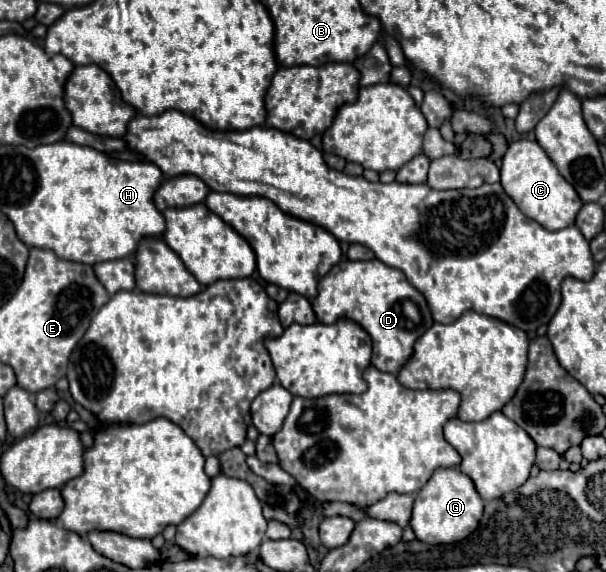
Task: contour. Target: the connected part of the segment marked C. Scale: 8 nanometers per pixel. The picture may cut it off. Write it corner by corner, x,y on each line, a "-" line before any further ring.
536,140
512,142
502,158
500,176
506,194
514,200
524,216
536,220
546,230
562,230
574,226
578,208
582,208
584,202
580,200
574,186
560,176
558,168

